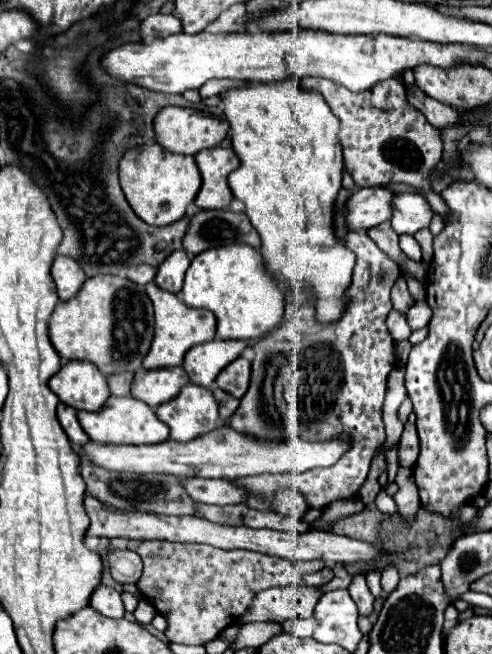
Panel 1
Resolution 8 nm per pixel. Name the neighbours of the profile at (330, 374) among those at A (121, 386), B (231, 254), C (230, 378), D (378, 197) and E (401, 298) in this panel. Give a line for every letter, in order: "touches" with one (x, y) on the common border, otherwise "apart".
A: apart
B: touches (266, 334)
C: touches (249, 379)
D: touches (358, 231)
E: touches (390, 290)

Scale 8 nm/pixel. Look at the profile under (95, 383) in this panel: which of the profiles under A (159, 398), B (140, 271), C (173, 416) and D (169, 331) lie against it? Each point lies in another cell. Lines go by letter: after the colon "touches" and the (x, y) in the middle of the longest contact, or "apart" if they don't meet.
A: apart
B: apart
C: apart
D: apart

